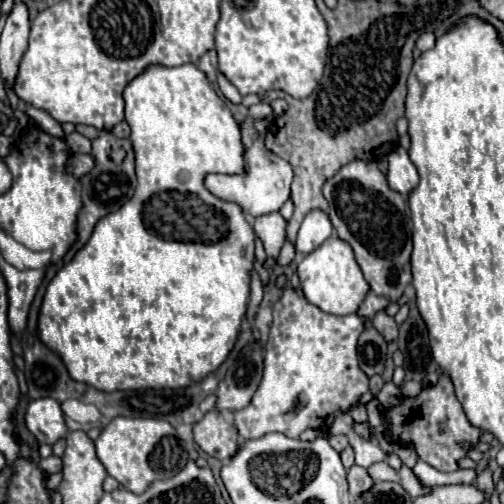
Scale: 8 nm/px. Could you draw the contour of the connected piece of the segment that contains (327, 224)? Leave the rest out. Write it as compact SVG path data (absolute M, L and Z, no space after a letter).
M312 210L308 212L308 216L304 218L300 230L298 230L298 238L296 238L296 250L302 254L310 254L312 250L316 250L326 238L330 238L334 232L330 218L322 212L322 210Z

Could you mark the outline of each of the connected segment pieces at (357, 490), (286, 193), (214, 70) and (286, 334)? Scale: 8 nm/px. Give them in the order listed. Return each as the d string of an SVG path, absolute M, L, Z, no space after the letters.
M352 466L348 470L348 486L350 486L350 496L362 496L364 492L368 492L368 488L374 486L372 476L368 474L366 468L360 466Z
M264 140L262 144L256 146L256 142L246 148L246 154L244 154L246 162L248 162L248 172L246 176L222 176L222 174L210 174L206 176L204 184L206 188L222 198L222 200L228 200L228 202L236 202L244 208L246 214L250 214L252 218L258 218L258 216L264 216L264 214L270 214L270 212L278 212L282 208L282 204L286 200L290 200L290 186L292 186L292 178L294 178L294 172L292 172L292 166L276 156L274 152L266 150L264 146Z
M212 52L204 54L198 62L198 68L208 76L208 80L214 84L216 82L216 76L218 76L218 62L216 62L216 56Z
M284 288L282 298L272 308L274 322L270 328L268 342L264 346L264 374L260 380L260 388L256 390L252 402L236 410L234 424L240 434L240 440L256 440L270 432L280 432L288 438L298 438L306 428L326 432L336 416L348 412L354 404L360 402L362 394L368 392L368 376L358 366L358 336L362 334L366 320L364 316L348 314L348 316L332 316L310 304L302 292L302 288Z

